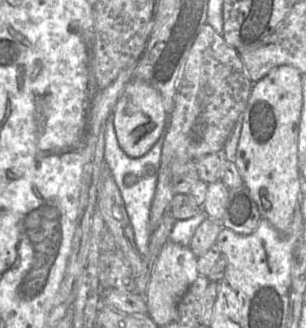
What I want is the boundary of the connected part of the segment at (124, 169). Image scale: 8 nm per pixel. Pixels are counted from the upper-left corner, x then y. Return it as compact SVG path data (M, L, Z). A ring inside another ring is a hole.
M170 114L167 116L165 122L165 128L159 138L159 140L154 144L154 146L143 156L138 158L133 158L128 156L120 147L118 139L116 136L115 128L112 121L112 115L108 118L105 129L105 166L107 166L113 176L113 179L121 193L129 220L131 222L134 240L136 247L142 257L145 257L149 253L149 243L150 237L152 235L151 223L150 223L150 212L153 199L156 192L157 180L158 180L158 170L161 162L162 147L165 135L170 127Z

